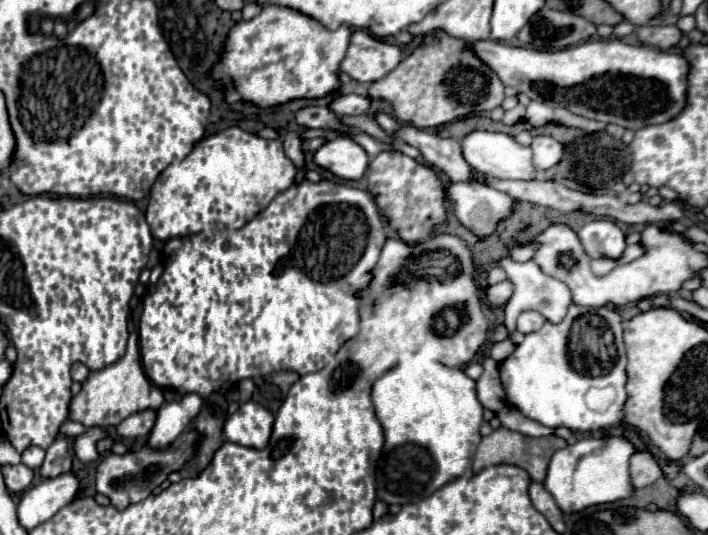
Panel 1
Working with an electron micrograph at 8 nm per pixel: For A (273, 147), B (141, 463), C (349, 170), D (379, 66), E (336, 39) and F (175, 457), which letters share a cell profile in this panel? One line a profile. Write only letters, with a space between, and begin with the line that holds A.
A
B F
C
D
E

